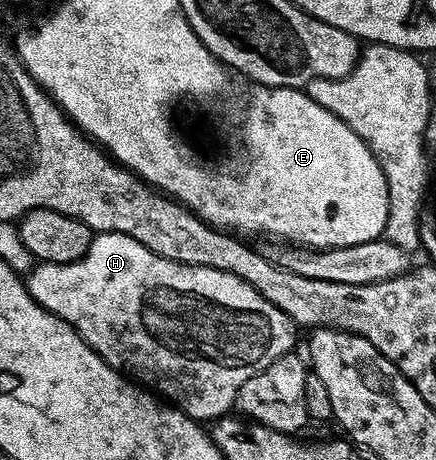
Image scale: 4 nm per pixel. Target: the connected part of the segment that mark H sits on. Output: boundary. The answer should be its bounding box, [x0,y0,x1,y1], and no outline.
[25,232,297,422]

